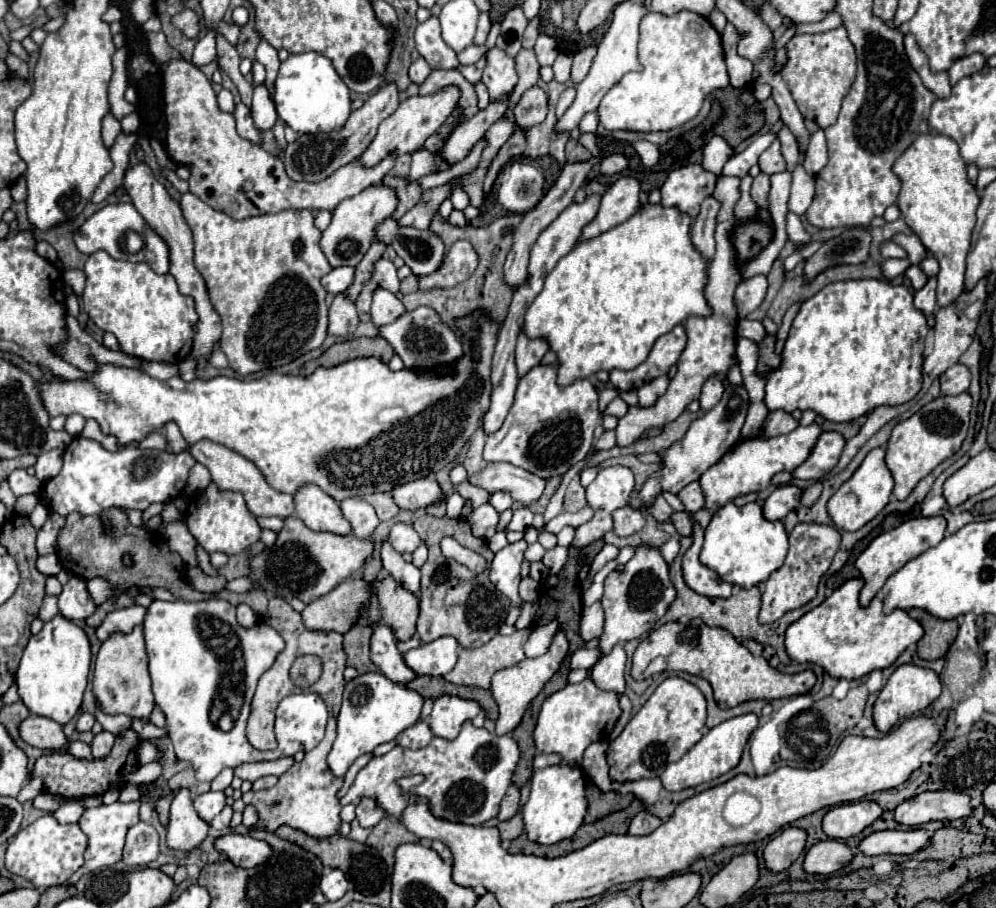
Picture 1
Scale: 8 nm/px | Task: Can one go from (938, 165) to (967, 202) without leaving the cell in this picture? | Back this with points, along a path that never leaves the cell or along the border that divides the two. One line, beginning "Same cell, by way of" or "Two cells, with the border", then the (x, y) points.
Same cell, by way of (966, 210)

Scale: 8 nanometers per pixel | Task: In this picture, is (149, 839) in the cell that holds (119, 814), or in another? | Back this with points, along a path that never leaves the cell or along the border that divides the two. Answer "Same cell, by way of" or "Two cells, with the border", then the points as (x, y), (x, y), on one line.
Two cells, with the border (122, 861), (122, 853), (126, 842), (127, 832), (129, 831), (129, 828), (132, 828), (133, 826), (135, 826), (135, 824), (138, 824), (140, 821)

